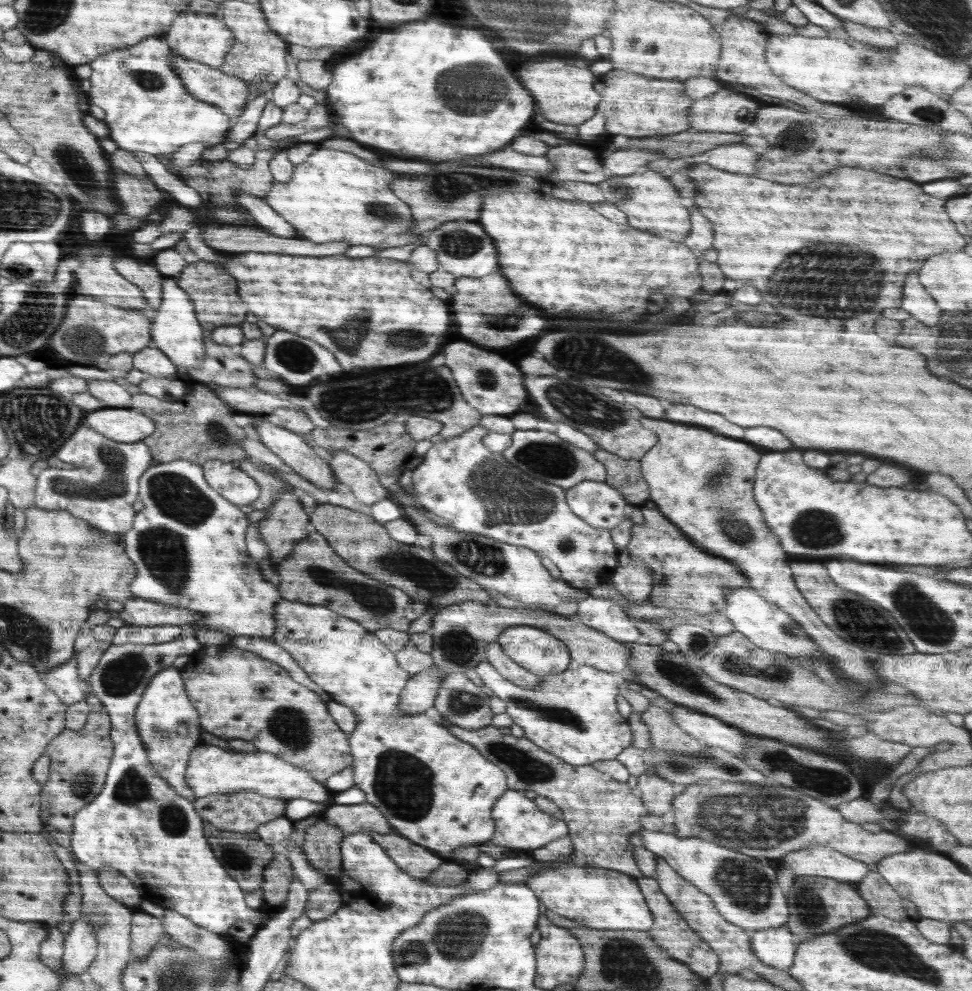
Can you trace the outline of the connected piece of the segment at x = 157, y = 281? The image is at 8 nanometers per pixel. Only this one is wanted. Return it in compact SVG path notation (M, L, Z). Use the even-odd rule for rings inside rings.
M120 258L114 262L114 268L132 284L136 284L148 306L150 308L158 308L160 306L160 288L162 288L162 276L160 272L150 266L150 264L142 264L134 258Z

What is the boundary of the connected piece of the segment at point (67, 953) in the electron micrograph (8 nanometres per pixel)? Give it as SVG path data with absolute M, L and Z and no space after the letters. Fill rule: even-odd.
M81 914L72 926L71 934L66 936L62 975L80 975L95 959L98 951L96 938L92 932L91 922Z

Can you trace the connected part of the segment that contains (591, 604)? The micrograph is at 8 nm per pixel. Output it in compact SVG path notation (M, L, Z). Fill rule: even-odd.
M584 598L578 603L575 618L623 644L636 643L641 635L634 620L623 612L622 606L606 598Z

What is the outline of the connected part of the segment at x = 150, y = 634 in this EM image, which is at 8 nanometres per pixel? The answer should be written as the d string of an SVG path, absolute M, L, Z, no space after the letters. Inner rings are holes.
M176 624L164 626L123 625L114 633L112 644L157 645L170 642L183 635L184 627Z

